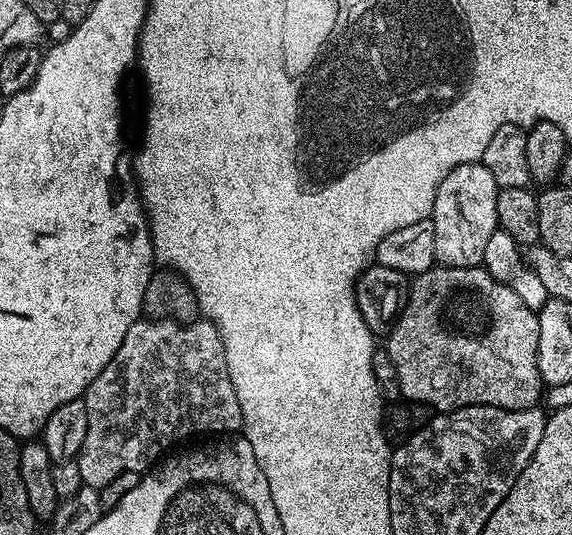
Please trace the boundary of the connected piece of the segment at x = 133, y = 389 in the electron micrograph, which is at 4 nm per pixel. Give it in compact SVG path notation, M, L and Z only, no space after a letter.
M154 319L135 321L133 327L129 327L129 331L125 331L125 339L121 339L121 347L117 347L117 355L113 355L113 359L109 359L105 371L101 371L101 375L97 375L97 379L93 379L93 383L87 388L85 400L89 411L89 431L85 431L85 443L81 443L81 451L77 462L80 467L82 484L97 490L103 489L109 483L113 483L113 479L117 479L117 475L125 475L126 473L142 474L152 468L168 452L166 449L170 445L177 444L182 437L195 437L198 433L235 435L243 427L241 407L237 403L237 395L233 391L233 383L229 379L223 340L214 323L206 319L200 319L188 325L178 325L176 321L156 321Z

